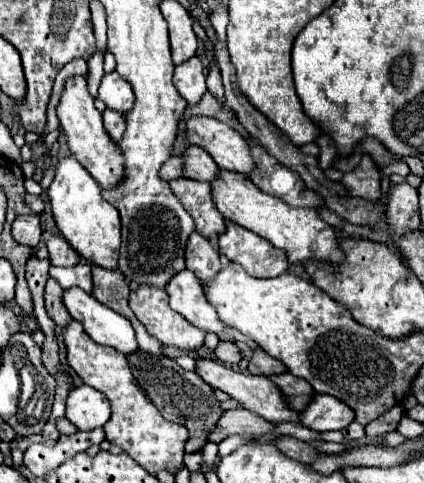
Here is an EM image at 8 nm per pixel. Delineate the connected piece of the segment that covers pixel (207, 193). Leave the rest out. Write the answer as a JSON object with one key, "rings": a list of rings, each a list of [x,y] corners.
{"rings":[[[177,178],[169,182],[169,186],[183,204],[183,208],[193,216],[195,230],[199,234],[203,234],[205,238],[215,238],[225,230],[225,220],[213,204],[209,182]]]}

